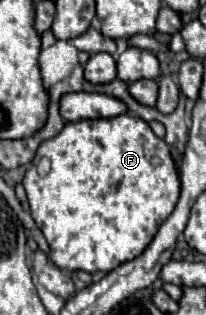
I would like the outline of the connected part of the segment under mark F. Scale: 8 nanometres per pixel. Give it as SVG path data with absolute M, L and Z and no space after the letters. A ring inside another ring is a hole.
M121 114L115 118L97 118L97 120L79 120L79 122L67 122L65 128L55 136L49 138L45 142L41 142L38 147L31 168L25 172L23 178L23 186L27 192L27 200L29 200L29 208L31 208L31 216L37 224L37 228L43 232L43 236L47 238L47 244L51 248L51 260L57 268L61 270L85 270L89 274L93 272L111 272L113 268L117 268L119 264L137 258L153 240L153 236L157 234L159 226L169 218L169 214L173 212L177 198L179 198L179 190L181 190L181 182L179 182L179 174L173 162L173 156L169 152L169 146L165 144L165 140L157 138L153 134L153 130L149 128L149 124L141 118L133 118L129 114Z

